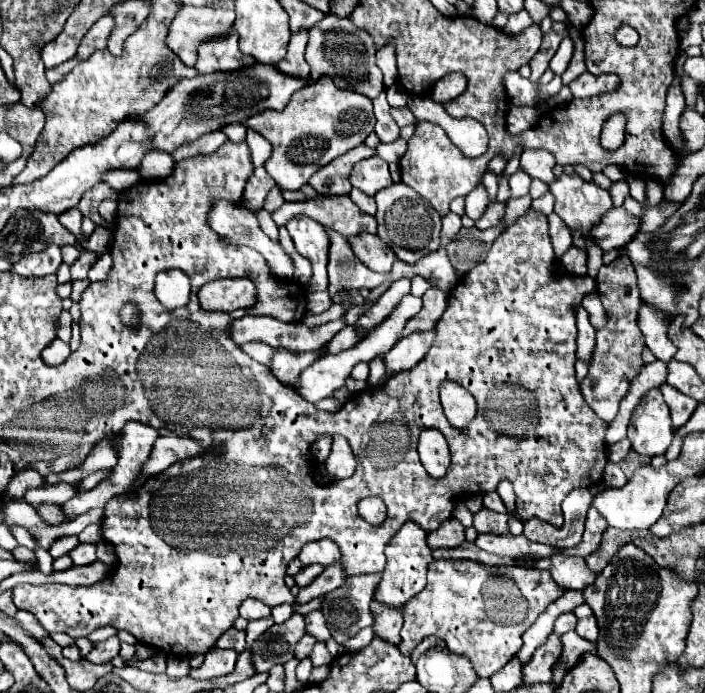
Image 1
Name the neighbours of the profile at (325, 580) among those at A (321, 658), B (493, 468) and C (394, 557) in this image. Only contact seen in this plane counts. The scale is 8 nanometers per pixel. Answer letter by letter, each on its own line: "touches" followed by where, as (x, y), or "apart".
A: apart
B: touches (343, 568)
C: apart

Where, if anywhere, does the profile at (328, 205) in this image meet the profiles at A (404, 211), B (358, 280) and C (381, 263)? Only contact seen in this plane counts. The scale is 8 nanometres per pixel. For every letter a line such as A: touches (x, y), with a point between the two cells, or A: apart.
A: touches (377, 224)
B: touches (336, 230)
C: touches (361, 232)

